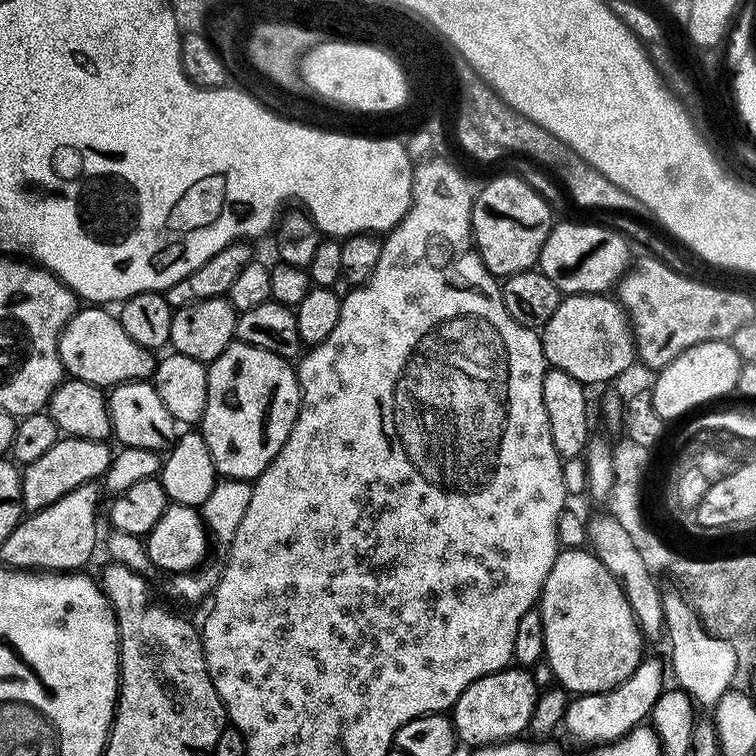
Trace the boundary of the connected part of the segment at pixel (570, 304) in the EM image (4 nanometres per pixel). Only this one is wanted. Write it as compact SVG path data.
M582 292L565 295L550 322L546 322L542 329L542 339L545 361L585 386L616 380L638 360L628 313L608 294Z

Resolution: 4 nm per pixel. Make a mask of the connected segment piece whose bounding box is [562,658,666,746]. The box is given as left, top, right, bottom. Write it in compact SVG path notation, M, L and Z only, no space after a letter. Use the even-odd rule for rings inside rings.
M641 659L640 664L634 670L634 674L630 674L630 678L626 678L626 682L622 682L617 688L611 688L608 692L586 692L577 695L575 699L569 703L564 722L563 731L568 731L574 739L580 744L588 744L587 746L609 745L613 741L623 738L629 731L639 728L645 721L649 719L654 702L658 702L661 692L665 691L664 672L666 676L666 664L660 660Z

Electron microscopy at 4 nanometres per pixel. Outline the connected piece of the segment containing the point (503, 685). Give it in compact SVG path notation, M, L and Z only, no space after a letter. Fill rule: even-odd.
M509 666L501 672L478 678L478 682L462 690L458 702L450 710L457 741L461 745L470 744L475 749L523 737L528 732L537 695L532 673L526 668Z

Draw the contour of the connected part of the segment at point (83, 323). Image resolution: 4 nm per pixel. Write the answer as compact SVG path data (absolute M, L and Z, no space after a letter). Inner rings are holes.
M104 306L81 307L68 320L60 335L60 361L71 379L111 389L129 380L147 381L156 369L157 357L149 349L138 346L126 334L119 315L108 313Z

